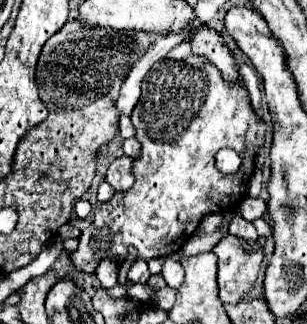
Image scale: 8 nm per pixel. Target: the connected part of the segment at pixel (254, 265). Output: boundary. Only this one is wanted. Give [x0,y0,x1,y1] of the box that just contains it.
[212,235,262,303]

